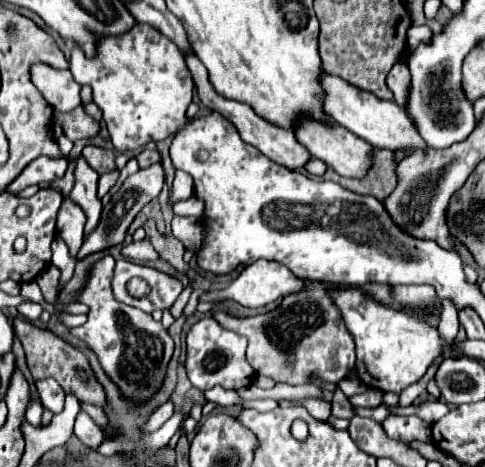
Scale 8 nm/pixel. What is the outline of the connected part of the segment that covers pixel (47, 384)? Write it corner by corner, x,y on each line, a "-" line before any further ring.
43,379
43,381
37,381
35,385
43,407
53,414
61,413
64,408
65,392
59,387
59,383
55,379

